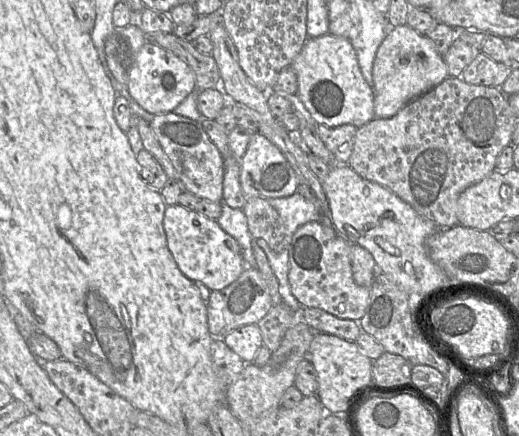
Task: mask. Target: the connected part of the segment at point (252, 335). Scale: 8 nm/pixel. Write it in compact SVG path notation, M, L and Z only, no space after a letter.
M248 324L228 333L224 343L244 362L252 363L263 345L262 334L256 324Z

